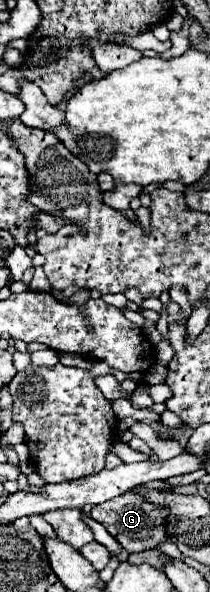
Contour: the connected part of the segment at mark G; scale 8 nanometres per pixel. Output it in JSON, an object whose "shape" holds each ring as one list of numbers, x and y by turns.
{"shape":[[127,491,127,493,115,497,111,501,105,501,101,505,93,505,89,517,99,521,129,553,141,553,141,551,147,551,147,549,155,549,161,543,169,541,167,529,165,529,169,509,145,501,145,497,137,495,135,491]]}

